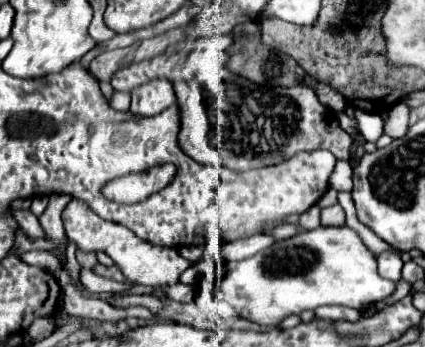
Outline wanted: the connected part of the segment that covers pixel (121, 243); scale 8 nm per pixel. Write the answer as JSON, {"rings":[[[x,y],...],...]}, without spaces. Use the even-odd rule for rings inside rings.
{"rings":[[[71,200],[65,210],[63,210],[63,224],[65,224],[65,232],[67,236],[77,244],[77,248],[81,250],[89,250],[89,252],[105,252],[107,256],[113,258],[115,266],[123,272],[123,276],[133,282],[133,284],[141,284],[141,286],[173,286],[179,284],[179,276],[183,274],[183,270],[187,270],[191,266],[191,262],[187,262],[183,256],[179,256],[179,252],[175,248],[165,248],[165,246],[155,246],[143,240],[137,240],[135,234],[131,234],[125,226],[107,222],[107,220],[99,220],[99,216],[87,206],[81,204],[77,200]]]}

